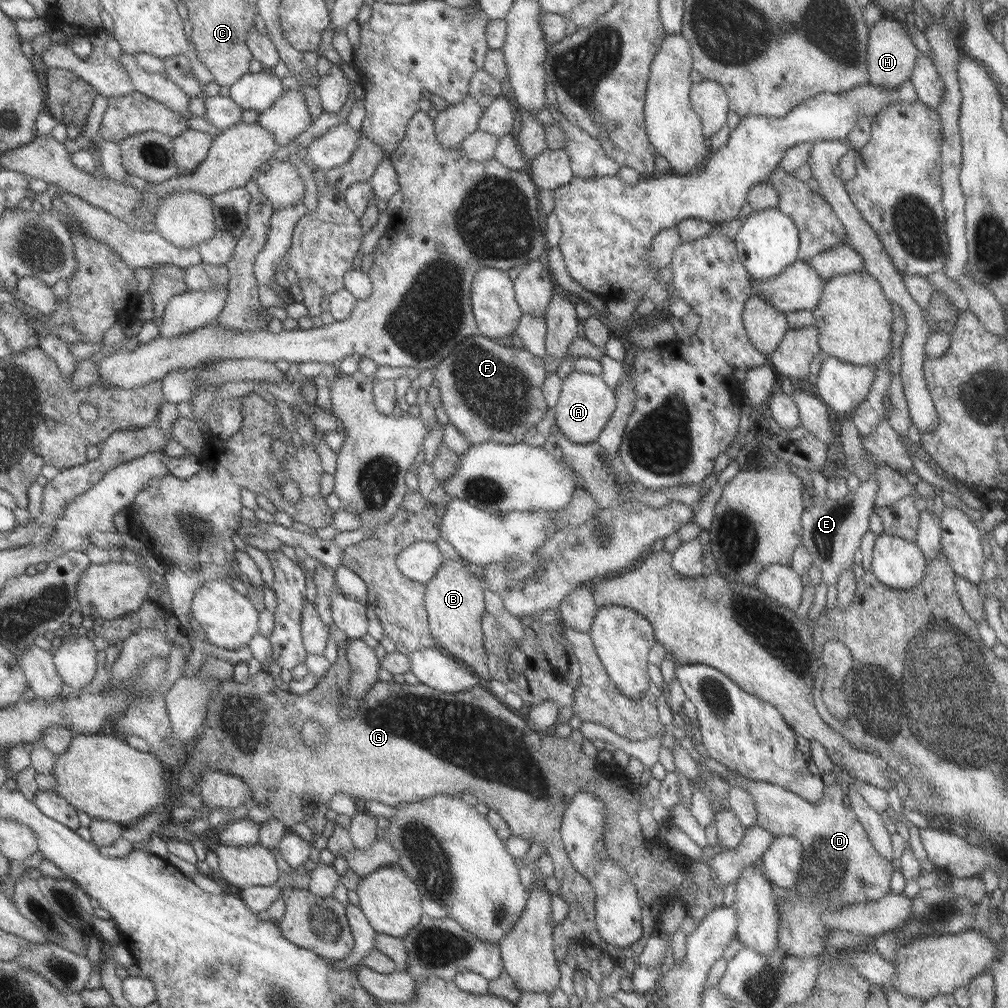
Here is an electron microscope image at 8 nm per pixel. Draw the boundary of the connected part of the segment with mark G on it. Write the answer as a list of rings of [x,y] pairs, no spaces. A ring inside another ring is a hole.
[[[351,638],[343,640],[338,646],[337,662],[332,664],[328,674],[318,679],[316,686],[302,695],[290,693],[286,687],[282,690],[266,669],[248,676],[244,684],[234,680],[222,680],[209,702],[205,720],[207,734],[203,736],[203,742],[199,739],[197,744],[191,745],[187,763],[178,773],[179,789],[198,791],[199,781],[205,771],[223,771],[238,776],[253,789],[253,804],[271,810],[272,817],[283,822],[288,833],[293,833],[293,825],[303,823],[319,836],[324,835],[328,824],[327,812],[335,794],[348,794],[356,799],[373,800],[398,807],[433,796],[460,796],[463,792],[470,792],[475,796],[476,802],[483,802],[488,810],[495,812],[505,822],[513,838],[539,844],[545,848],[544,854],[553,864],[552,878],[559,885],[557,896],[568,908],[567,916],[553,925],[552,952],[557,963],[568,953],[569,940],[585,946],[605,946],[605,942],[599,938],[595,930],[594,893],[590,885],[575,873],[568,862],[559,835],[565,807],[577,792],[591,793],[597,801],[603,803],[606,810],[605,851],[610,860],[618,864],[629,876],[631,888],[637,890],[640,901],[641,936],[629,947],[621,950],[621,959],[636,958],[641,953],[646,940],[657,931],[661,909],[674,902],[683,904],[681,896],[685,876],[694,885],[696,908],[710,910],[722,907],[722,890],[712,882],[715,874],[705,860],[686,860],[670,851],[659,838],[645,840],[637,821],[637,796],[633,796],[635,784],[625,778],[624,769],[615,766],[613,761],[601,763],[594,757],[583,754],[583,736],[578,729],[572,729],[570,734],[563,738],[553,736],[551,732],[537,733],[529,729],[527,722],[509,711],[502,701],[489,694],[484,686],[449,694],[439,692],[421,682],[409,685],[395,681],[377,681],[373,689],[369,689],[367,697],[361,699],[359,713],[351,719],[343,719],[341,706],[345,696],[349,696],[351,686],[351,664],[347,658],[349,641]],[[311,720],[319,721],[319,725],[323,727],[323,742],[317,748],[309,748],[303,740],[303,725]],[[305,806],[313,808],[312,815],[307,815]]]

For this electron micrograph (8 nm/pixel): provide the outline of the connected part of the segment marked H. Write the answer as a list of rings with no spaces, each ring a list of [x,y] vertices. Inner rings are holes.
[[[884,16],[875,24],[868,27],[868,36],[865,46],[865,63],[867,63],[867,81],[876,87],[893,88],[901,82],[908,80],[918,50],[911,43],[911,38],[906,31],[902,20],[895,21],[890,16]]]

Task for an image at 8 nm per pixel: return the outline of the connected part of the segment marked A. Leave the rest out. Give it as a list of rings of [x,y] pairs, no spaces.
[[[571,372],[562,380],[557,404],[552,408],[554,425],[570,443],[584,445],[593,442],[613,413],[614,390],[610,390],[599,375]]]

